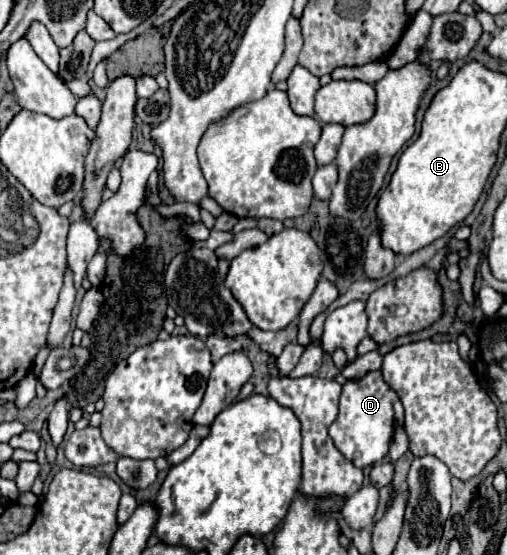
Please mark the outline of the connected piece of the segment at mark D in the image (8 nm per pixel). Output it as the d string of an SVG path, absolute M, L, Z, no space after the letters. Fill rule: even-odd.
M369 372L365 378L349 380L343 386L339 414L329 426L329 436L335 442L335 448L357 468L379 464L387 452L393 438L393 402L397 394L381 380L381 372Z

